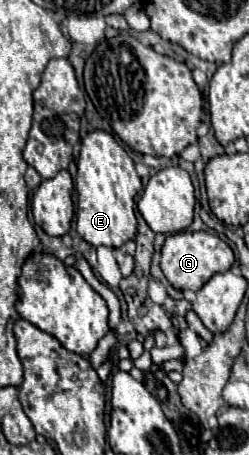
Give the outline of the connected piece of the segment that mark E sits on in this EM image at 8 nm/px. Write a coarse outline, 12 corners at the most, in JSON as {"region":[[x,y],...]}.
{"region":[[106,131],[82,139],[78,235],[122,247],[138,233],[134,161]]}

